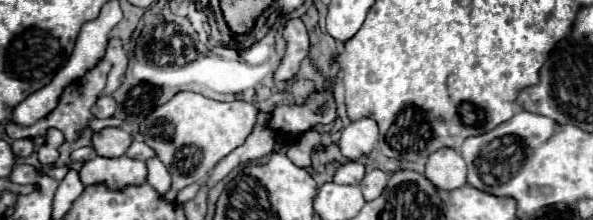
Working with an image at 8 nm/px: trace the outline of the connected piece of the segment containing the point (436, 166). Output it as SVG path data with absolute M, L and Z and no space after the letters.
M438 149L426 161L426 177L438 189L458 189L466 183L466 163L456 149Z

